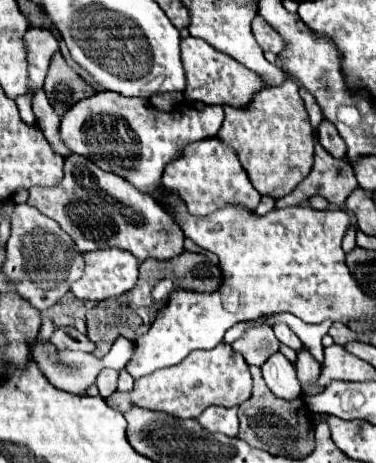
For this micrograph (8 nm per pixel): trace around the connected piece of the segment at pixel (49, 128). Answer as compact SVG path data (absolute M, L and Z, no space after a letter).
M36 90L34 100L32 100L32 110L36 116L36 124L44 130L44 134L48 134L48 140L52 142L52 146L56 146L56 150L60 150L60 154L68 156L68 150L64 150L64 146L56 134L56 126L60 124L60 116L52 110L44 90Z

